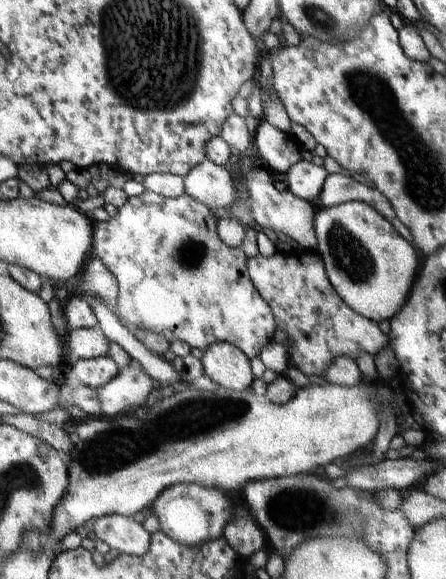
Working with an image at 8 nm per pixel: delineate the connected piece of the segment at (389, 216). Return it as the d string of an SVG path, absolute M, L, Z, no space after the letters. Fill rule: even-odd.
M347 172L329 173L320 198L323 207L332 207L349 201L363 201L388 221L395 220L396 214L389 200L379 190L353 179L352 174Z

